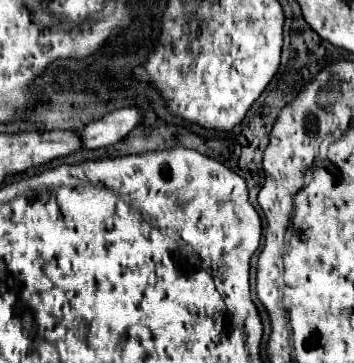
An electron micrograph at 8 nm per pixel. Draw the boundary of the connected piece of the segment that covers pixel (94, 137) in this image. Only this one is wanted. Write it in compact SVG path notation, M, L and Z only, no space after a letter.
M129 106L115 110L107 114L105 118L91 122L81 134L83 134L83 144L85 148L101 148L101 146L111 146L123 140L133 128L137 128L143 122L143 110Z

